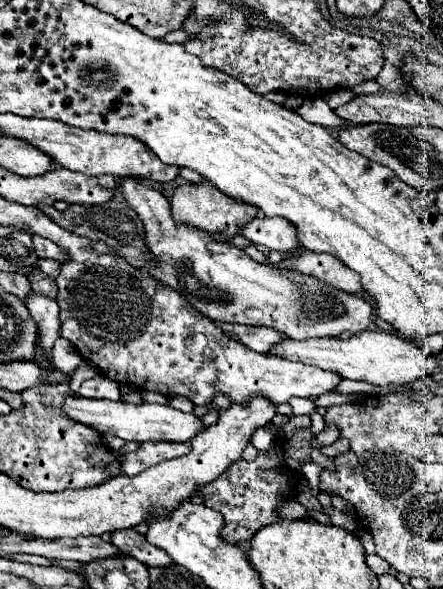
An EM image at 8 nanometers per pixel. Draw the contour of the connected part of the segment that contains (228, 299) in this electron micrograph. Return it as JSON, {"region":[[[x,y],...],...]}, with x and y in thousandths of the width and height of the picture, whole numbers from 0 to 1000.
{"region":[[[312,301],[271,304],[271,328],[321,372],[330,413],[357,436],[357,450],[339,463],[370,484],[406,494],[456,535],[501,548],[619,555],[655,576],[763,572],[772,562],[817,565],[835,559],[844,521],[817,504],[772,497],[664,460],[628,460],[619,450],[578,447],[519,413],[479,413],[460,392],[397,382],[375,334]]]}

